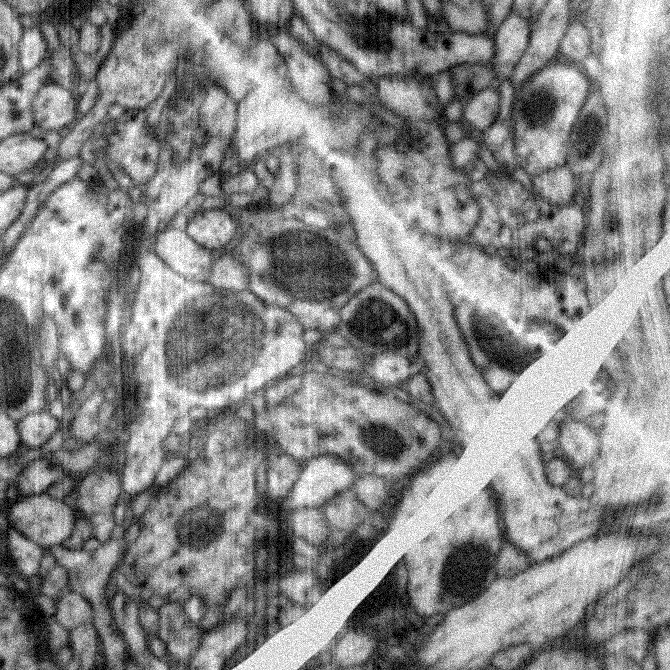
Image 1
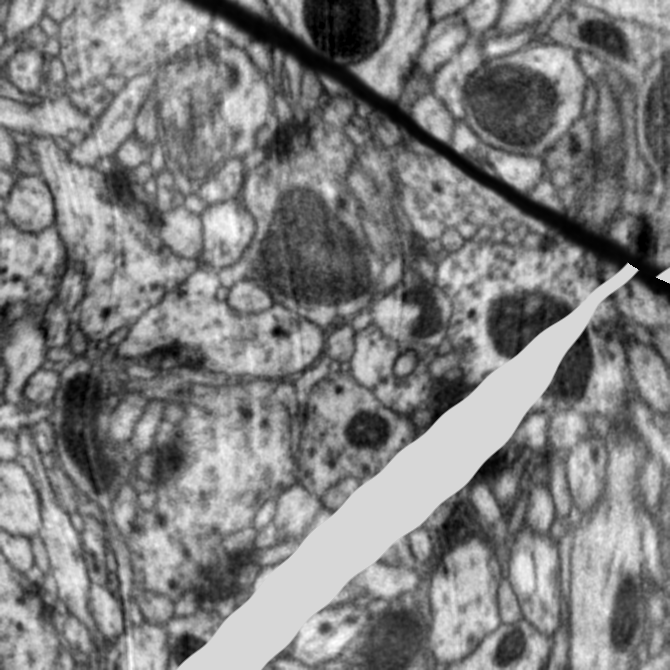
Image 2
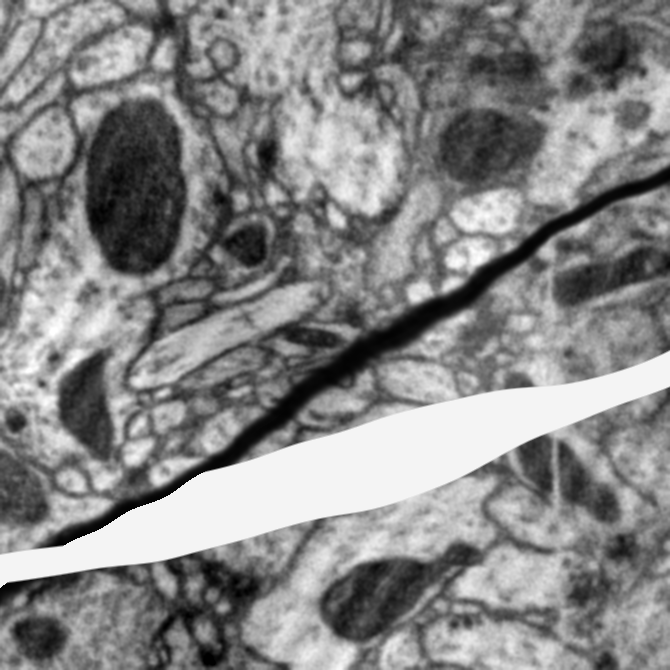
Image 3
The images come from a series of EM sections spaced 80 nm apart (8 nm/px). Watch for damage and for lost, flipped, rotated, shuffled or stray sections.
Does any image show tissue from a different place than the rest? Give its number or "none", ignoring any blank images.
3

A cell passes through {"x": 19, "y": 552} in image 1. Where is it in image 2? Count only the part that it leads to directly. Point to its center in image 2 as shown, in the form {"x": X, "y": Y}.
{"x": 15, "y": 551}

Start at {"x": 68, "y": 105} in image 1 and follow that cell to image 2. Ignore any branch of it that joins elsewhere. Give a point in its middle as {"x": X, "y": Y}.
{"x": 23, "y": 71}

